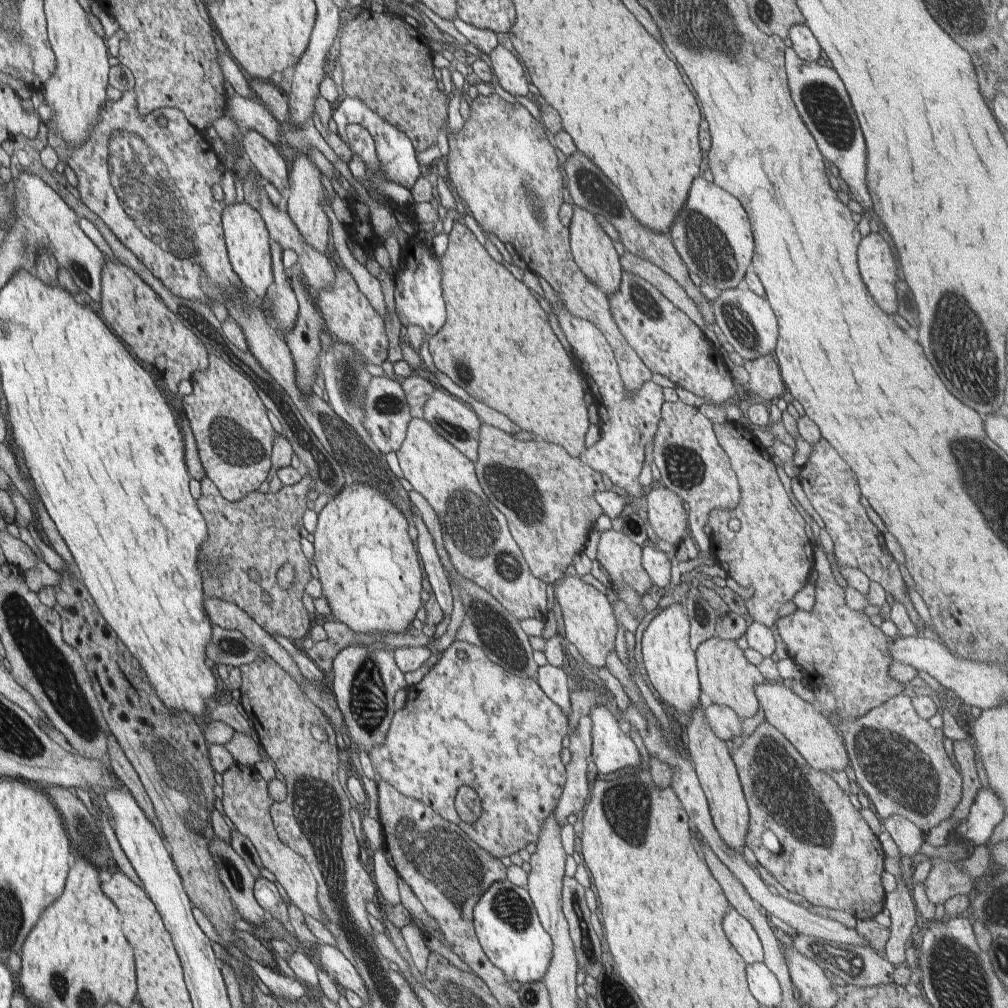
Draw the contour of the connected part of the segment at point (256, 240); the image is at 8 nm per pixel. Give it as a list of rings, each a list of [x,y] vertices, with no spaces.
[[[245,201],[234,202],[222,212],[221,222],[233,272],[236,272],[236,276],[240,278],[243,287],[248,292],[258,298],[259,301],[262,300],[274,282],[270,250],[271,237],[262,216]]]

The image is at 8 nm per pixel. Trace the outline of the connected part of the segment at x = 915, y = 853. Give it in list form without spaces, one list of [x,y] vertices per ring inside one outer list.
[[[890,816],[884,821],[885,830],[892,836],[901,855],[919,859],[924,841],[923,833],[915,824],[904,816]]]

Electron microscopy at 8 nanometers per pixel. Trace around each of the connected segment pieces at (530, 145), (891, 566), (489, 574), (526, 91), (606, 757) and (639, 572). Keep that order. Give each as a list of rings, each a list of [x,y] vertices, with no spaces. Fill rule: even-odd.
[[[496,92],[490,96],[479,95],[471,108],[471,118],[463,130],[457,135],[448,136],[451,148],[447,156],[450,188],[464,212],[476,219],[478,225],[484,229],[484,234],[487,232],[494,234],[504,245],[512,244],[516,249],[517,261],[525,265],[534,275],[542,276],[560,296],[560,300],[564,302],[564,306],[570,314],[585,319],[604,334],[606,341],[611,345],[616,364],[618,364],[618,372],[620,372],[624,390],[633,402],[637,400],[643,385],[647,381],[651,381],[653,375],[618,329],[614,316],[612,316],[612,310],[610,310],[608,296],[584,276],[574,261],[570,248],[569,228],[560,222],[558,214],[563,202],[562,190],[566,187],[564,170],[556,156],[556,150],[548,141],[547,132],[543,122],[533,118],[522,104],[516,101],[508,102]],[[528,190],[558,190],[558,200],[556,200],[556,196],[554,196],[554,200],[528,200]]]
[[[821,438],[812,445],[812,453],[808,456],[806,464],[801,467],[798,478],[812,508],[824,522],[824,528],[834,542],[834,553],[838,565],[856,568],[866,574],[871,582],[880,584],[888,595],[892,595],[894,600],[906,606],[906,611],[920,634],[927,631],[925,622],[917,614],[908,596],[907,585],[900,573],[898,562],[887,550],[883,534],[872,524],[860,502],[861,492],[856,473],[852,472],[852,468],[842,460],[840,454],[824,438]]]
[[[422,417],[408,422],[406,437],[396,452],[402,474],[432,506],[440,520],[446,551],[460,576],[492,594],[518,621],[545,619],[548,610],[547,584],[535,578],[512,537],[507,520],[497,513],[484,494],[470,462],[462,452],[432,430]]]
[[[499,45],[485,58],[502,89],[512,96],[531,96],[533,89],[528,85],[527,74],[508,48]]]
[[[604,705],[594,706],[590,712],[592,719],[592,758],[598,774],[604,776],[619,774],[628,769],[636,769],[641,764],[640,752],[634,740],[620,730],[618,720]]]
[[[611,529],[602,532],[596,554],[613,584],[618,588],[632,588],[640,597],[647,594],[653,585],[642,568],[642,550],[643,547],[632,542],[626,534]]]

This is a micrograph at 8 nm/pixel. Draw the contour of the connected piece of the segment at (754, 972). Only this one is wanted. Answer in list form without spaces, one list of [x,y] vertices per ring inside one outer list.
[[[764,963],[746,964],[746,980],[752,996],[763,1006],[779,1007],[782,990],[778,978]]]

